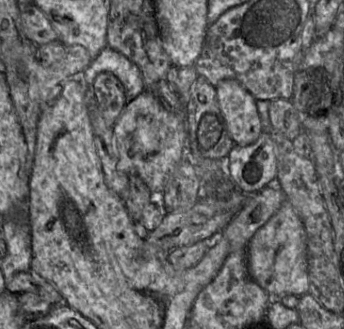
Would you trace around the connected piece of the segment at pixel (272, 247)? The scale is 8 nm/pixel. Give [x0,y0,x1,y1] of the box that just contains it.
[247,199,308,297]

